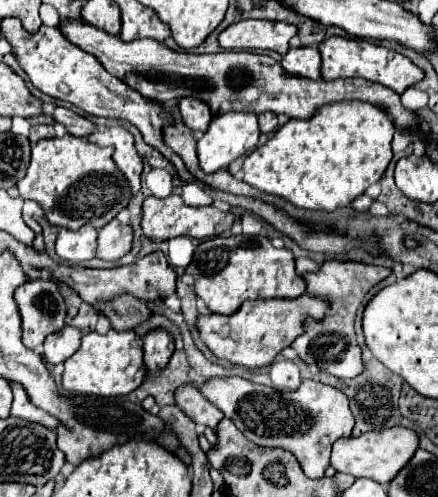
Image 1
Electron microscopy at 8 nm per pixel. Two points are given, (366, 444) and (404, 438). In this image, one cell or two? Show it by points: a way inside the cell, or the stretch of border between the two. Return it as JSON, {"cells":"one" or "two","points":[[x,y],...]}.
{"cells":"one","points":[[385,445]]}

